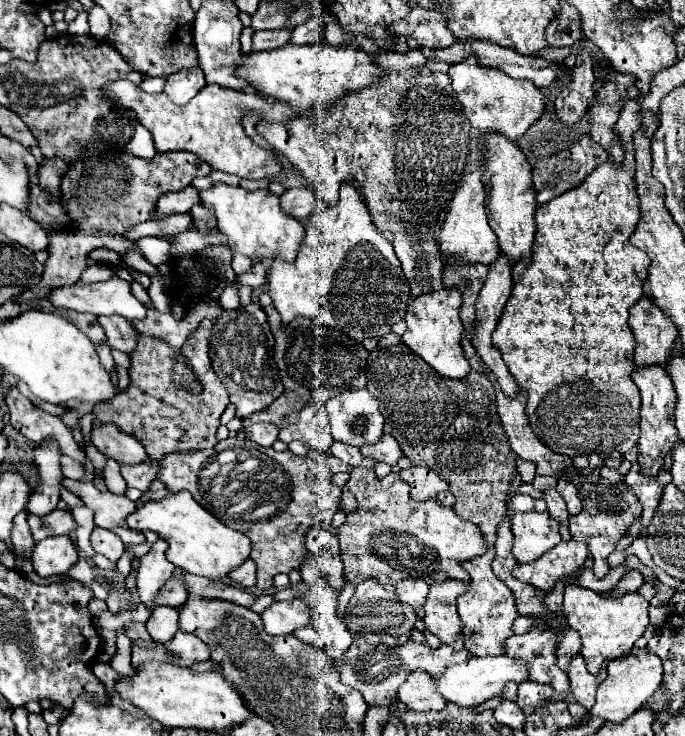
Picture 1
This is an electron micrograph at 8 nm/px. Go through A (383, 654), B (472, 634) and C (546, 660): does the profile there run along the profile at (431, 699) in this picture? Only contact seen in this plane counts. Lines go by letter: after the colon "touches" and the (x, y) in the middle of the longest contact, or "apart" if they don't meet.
A: touches (410, 673)
B: apart
C: apart

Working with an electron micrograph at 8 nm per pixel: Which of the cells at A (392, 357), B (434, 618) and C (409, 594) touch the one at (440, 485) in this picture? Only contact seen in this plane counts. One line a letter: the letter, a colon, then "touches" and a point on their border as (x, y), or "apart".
A: touches (435, 473)
B: apart
C: apart

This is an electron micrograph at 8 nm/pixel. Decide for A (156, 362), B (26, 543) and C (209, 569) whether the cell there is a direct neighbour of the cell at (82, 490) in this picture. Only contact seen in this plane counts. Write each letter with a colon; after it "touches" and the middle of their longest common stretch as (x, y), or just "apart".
A: apart
B: apart
C: touches (126, 519)

